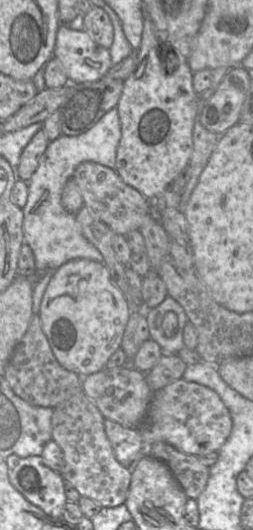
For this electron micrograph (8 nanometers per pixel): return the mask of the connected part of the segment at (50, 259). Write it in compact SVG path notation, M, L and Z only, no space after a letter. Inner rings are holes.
M112 108L87 131L76 135L60 135L50 141L40 158L38 168L28 181L28 198L22 208L24 241L34 254L37 270L49 271L33 286L32 311L39 314L45 290L56 269L74 259L103 262L101 253L84 237L80 224L61 203L63 188L72 179L76 167L86 161L96 162L116 170L116 153L121 139L121 125L117 108Z

